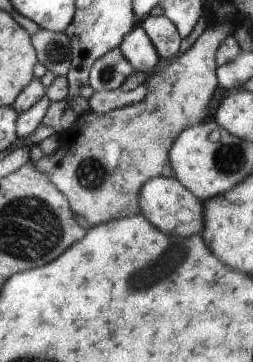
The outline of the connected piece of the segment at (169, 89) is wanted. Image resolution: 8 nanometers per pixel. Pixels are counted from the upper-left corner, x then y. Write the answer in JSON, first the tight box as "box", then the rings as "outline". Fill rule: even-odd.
{"box":[33,21,235,226],"outline":[[[214,21],[182,55],[157,63],[152,76],[144,83],[147,94],[142,101],[103,114],[86,112],[78,116],[72,130],[61,137],[59,148],[54,153],[35,154],[33,162],[38,171],[46,173],[54,185],[69,197],[70,207],[89,226],[140,214],[140,193],[145,183],[153,177],[175,176],[169,158],[170,147],[184,129],[206,119],[208,103],[218,89],[216,49],[227,35],[234,34],[235,29],[230,21]]]}

